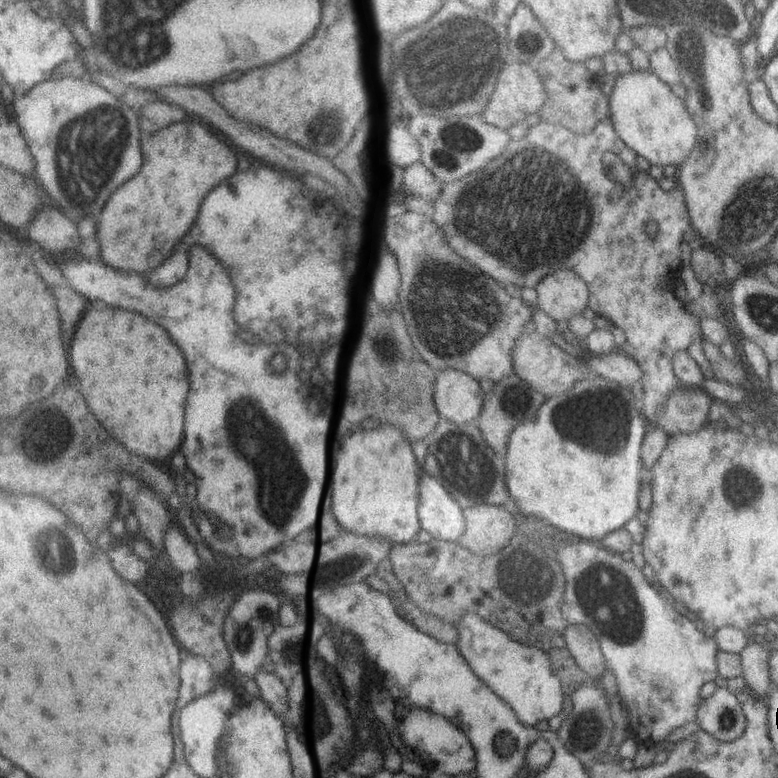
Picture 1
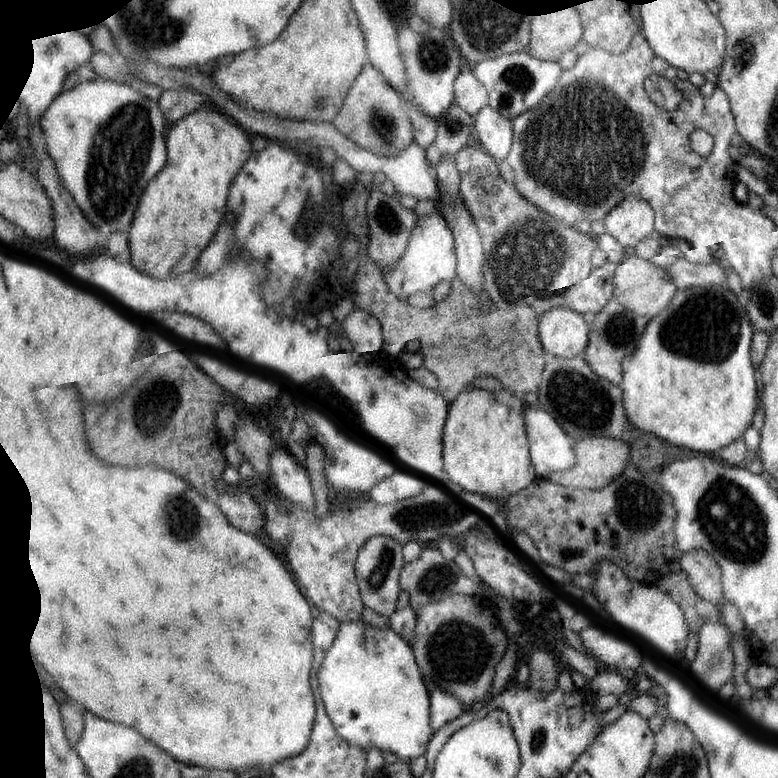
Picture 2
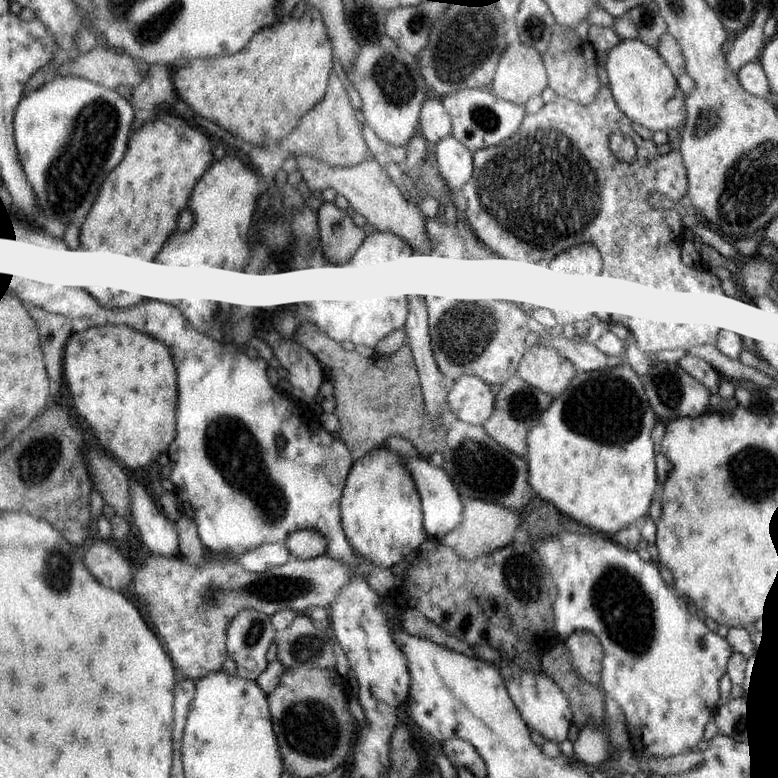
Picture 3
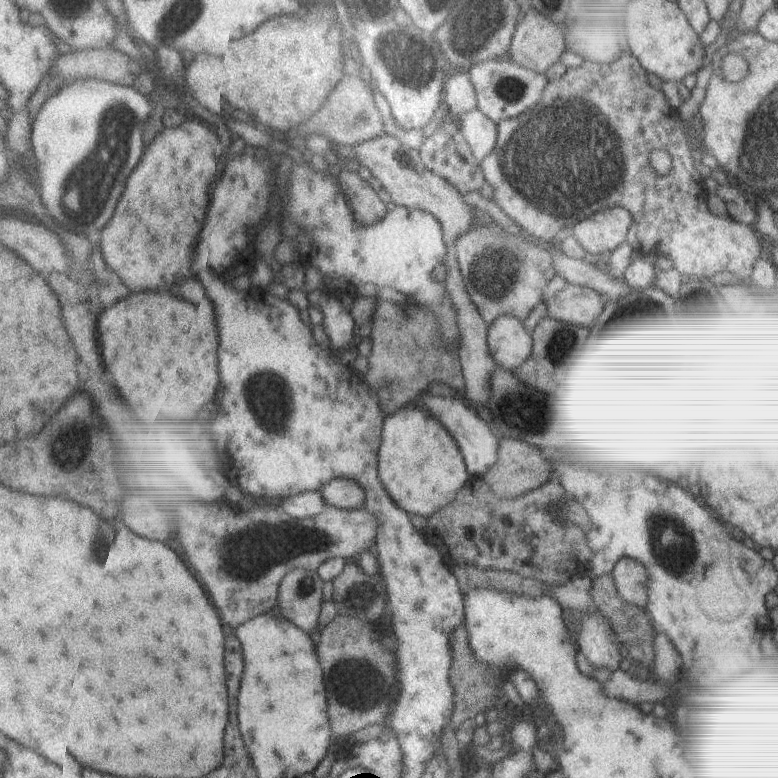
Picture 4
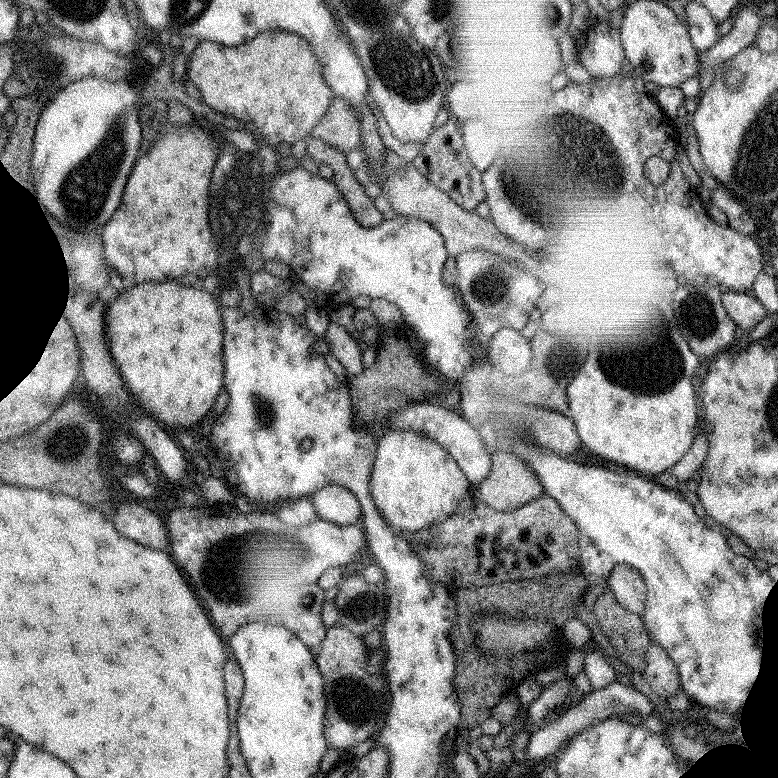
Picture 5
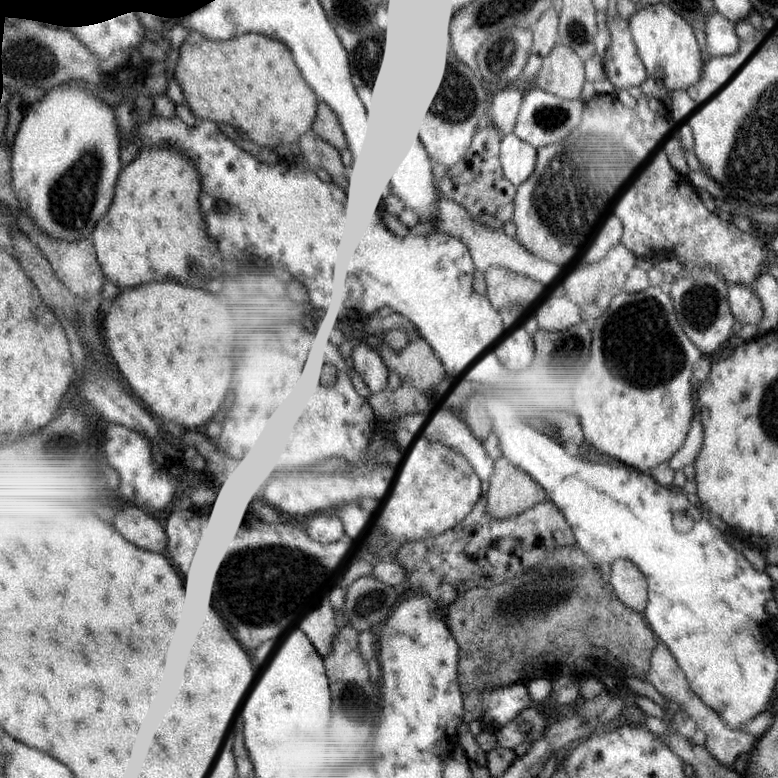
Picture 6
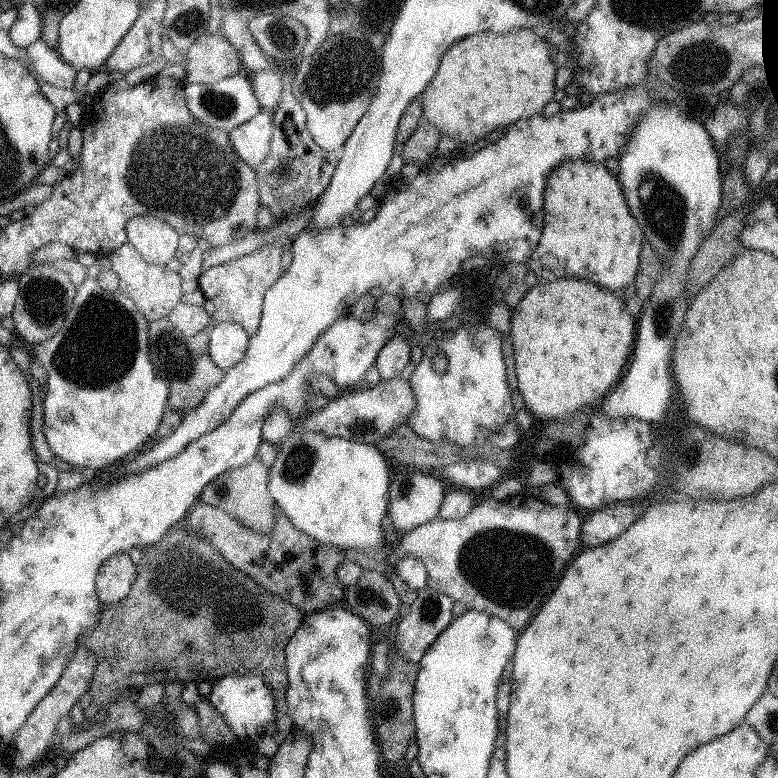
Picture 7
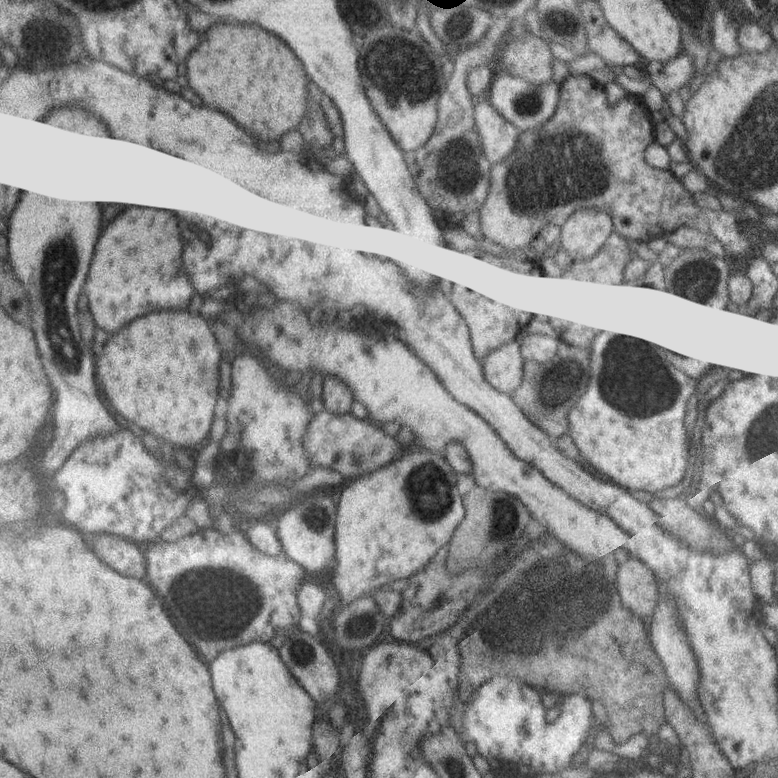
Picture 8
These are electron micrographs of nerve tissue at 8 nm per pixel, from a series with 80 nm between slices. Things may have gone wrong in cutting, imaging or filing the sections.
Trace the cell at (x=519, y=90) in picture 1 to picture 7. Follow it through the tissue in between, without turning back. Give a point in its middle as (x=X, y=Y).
(x=209, y=58)

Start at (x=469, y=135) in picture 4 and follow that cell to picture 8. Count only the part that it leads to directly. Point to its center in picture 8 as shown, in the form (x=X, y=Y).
(x=500, y=139)

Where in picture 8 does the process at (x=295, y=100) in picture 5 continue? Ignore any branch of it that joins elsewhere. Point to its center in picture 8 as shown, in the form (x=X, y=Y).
(x=255, y=76)

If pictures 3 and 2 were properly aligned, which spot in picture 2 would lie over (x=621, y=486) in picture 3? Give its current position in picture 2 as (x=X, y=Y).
(x=725, y=404)

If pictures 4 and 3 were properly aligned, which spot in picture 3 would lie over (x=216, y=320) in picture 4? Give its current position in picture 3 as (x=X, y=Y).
(x=182, y=370)

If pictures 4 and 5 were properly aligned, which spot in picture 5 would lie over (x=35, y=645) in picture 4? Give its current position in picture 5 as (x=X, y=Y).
(x=37, y=636)

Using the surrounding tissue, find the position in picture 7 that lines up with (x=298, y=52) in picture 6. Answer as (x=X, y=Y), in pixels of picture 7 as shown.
(x=435, y=49)

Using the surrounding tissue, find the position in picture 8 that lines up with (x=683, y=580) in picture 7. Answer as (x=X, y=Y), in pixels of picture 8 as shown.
(x=44, y=605)

